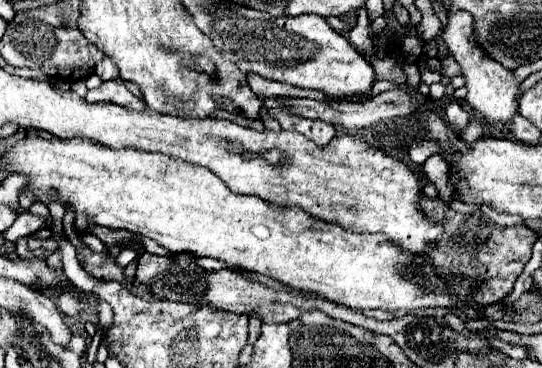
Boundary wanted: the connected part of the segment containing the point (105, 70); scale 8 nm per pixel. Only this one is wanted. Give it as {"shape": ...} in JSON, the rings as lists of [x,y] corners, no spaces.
{"shape":[[[103,58],[101,62],[97,62],[95,74],[97,74],[101,80],[115,80],[115,78],[119,78],[119,72],[117,72],[115,64],[113,64],[109,58]]]}

